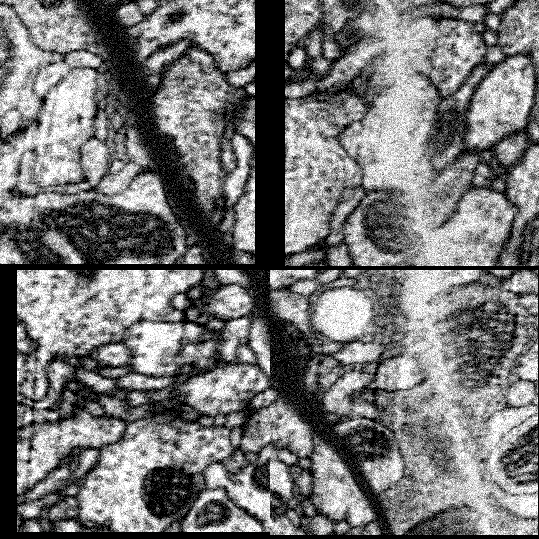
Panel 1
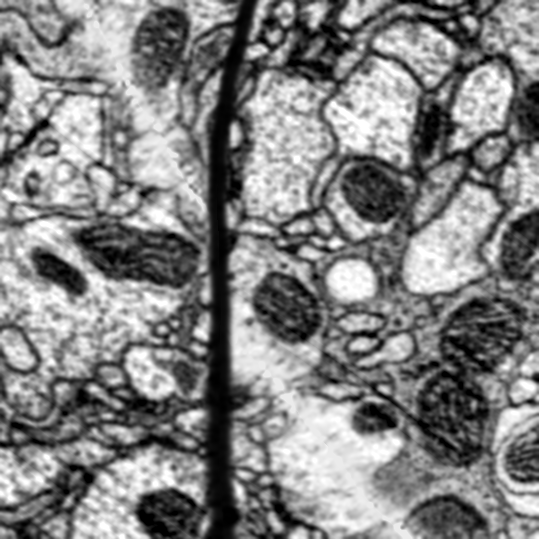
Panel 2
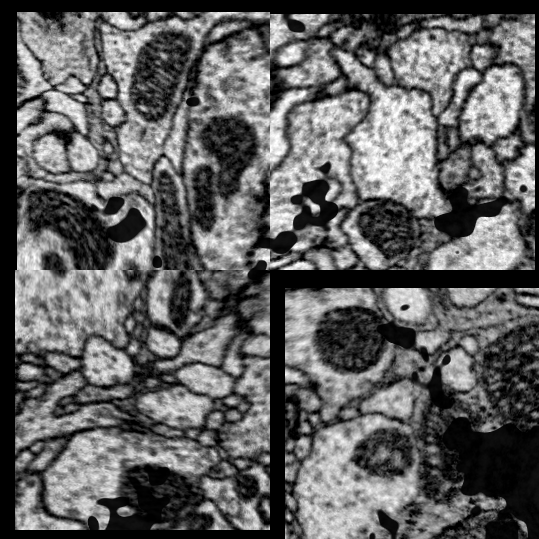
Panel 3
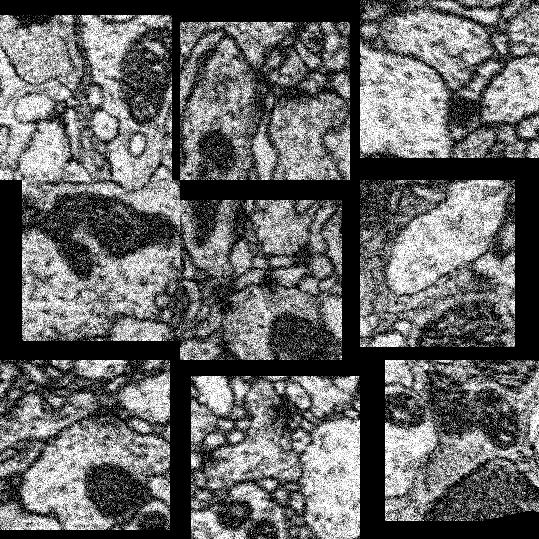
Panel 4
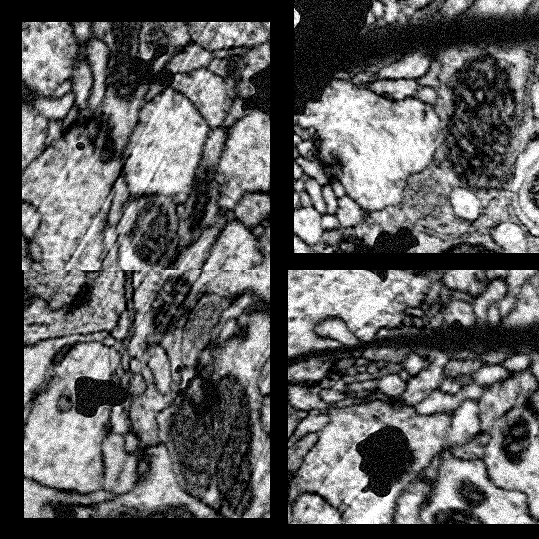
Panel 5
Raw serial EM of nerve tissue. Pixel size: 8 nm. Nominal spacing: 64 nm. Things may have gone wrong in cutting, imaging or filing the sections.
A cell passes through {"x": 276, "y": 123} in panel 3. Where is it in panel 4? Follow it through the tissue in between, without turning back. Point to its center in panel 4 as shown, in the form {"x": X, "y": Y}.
{"x": 266, "y": 156}

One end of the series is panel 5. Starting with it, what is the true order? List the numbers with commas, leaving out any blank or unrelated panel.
5, 2, 1, 4, 3

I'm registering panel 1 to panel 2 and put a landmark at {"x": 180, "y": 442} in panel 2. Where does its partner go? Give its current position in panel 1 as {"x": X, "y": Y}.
{"x": 185, "y": 417}

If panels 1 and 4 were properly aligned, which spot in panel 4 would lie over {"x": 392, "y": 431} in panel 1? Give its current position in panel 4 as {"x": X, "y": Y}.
{"x": 431, "y": 402}

